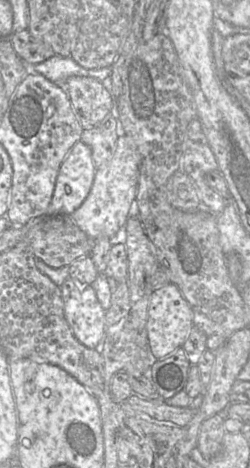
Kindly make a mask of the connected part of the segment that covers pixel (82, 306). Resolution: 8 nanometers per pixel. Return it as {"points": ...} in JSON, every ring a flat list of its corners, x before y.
{"points":[[68,277,60,286,64,300,64,314,74,336,84,346,99,349,106,333,106,311,92,285,81,289]]}

